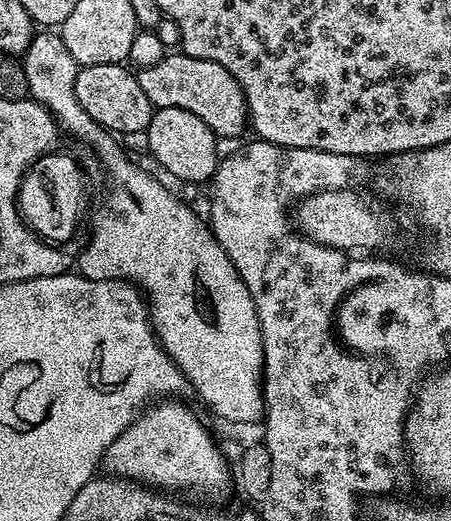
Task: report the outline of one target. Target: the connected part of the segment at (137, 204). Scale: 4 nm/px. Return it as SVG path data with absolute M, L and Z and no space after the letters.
M42 29L35 34L20 62L28 77L29 98L43 103L51 115L58 120L59 128L75 135L82 143L94 150L96 158L110 176L107 177L106 196L94 215L94 232L90 244L76 259L76 267L81 275L92 281L112 281L124 279L137 285L148 300L150 322L158 336L162 348L170 354L173 363L181 368L185 380L194 386L199 397L222 419L230 423L254 423L263 418L262 366L264 365L264 345L262 330L256 313L252 293L240 277L236 265L224 253L220 241L214 239L207 220L202 219L186 203L181 203L160 180L149 175L142 167L137 167L122 152L122 147L111 132L92 121L88 113L76 101L76 77L80 70L78 63L70 56L61 34L50 29Z

